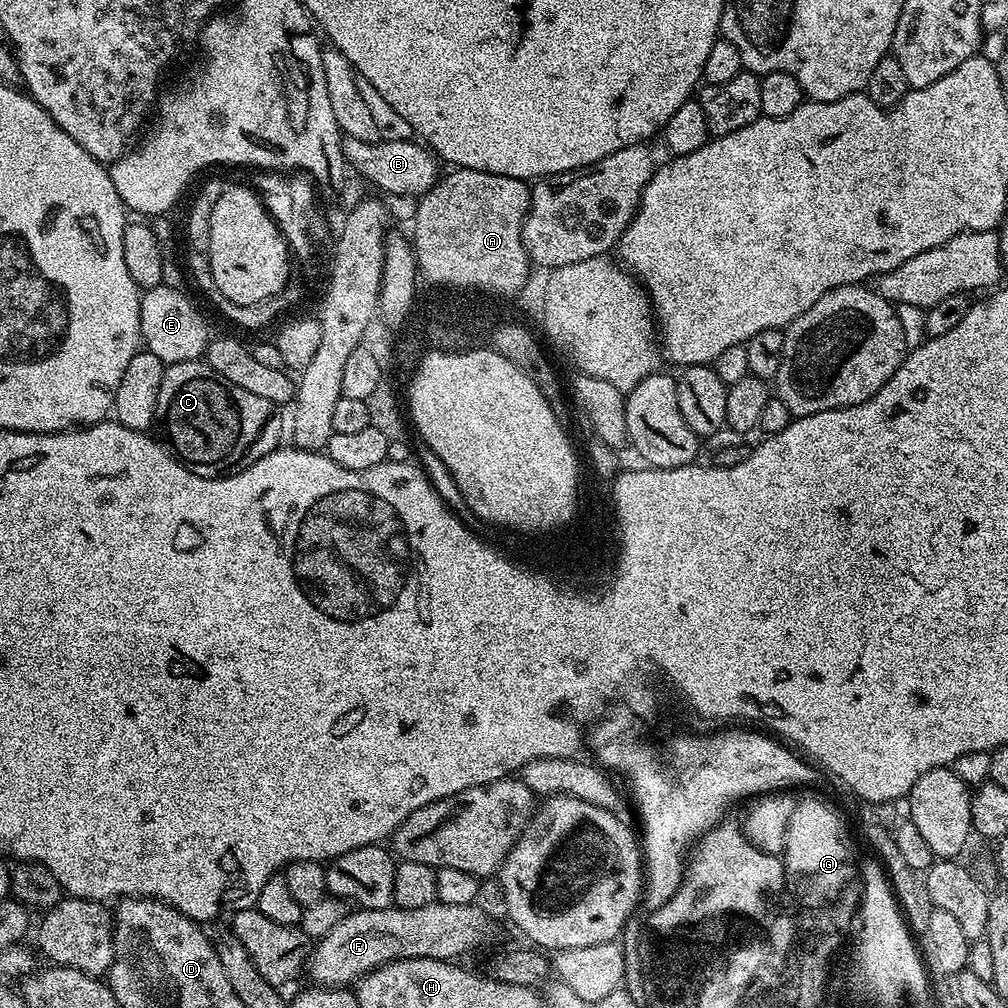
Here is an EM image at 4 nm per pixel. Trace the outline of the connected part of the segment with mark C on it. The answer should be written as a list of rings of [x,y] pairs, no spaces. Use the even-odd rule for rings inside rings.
[[[203,359],[187,360],[165,367],[154,424],[160,427],[163,443],[181,464],[194,474],[211,478],[246,470],[258,458],[266,458],[281,447],[280,431],[285,431],[286,424],[276,412],[277,405],[234,386],[234,382],[226,382]]]

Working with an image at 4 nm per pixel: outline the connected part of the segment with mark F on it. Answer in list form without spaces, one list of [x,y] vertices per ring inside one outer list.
[[[433,902],[418,906],[418,910],[393,906],[349,911],[330,934],[315,941],[306,965],[307,975],[312,975],[313,985],[344,988],[355,985],[361,976],[367,976],[392,960],[434,958],[455,961],[460,958],[456,956],[478,947],[492,932],[492,920],[480,907],[479,903],[450,906]]]

